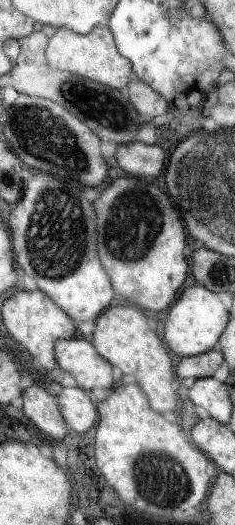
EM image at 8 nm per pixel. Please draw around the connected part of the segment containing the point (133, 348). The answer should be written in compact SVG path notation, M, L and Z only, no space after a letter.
M126 303L105 311L96 320L93 344L103 358L114 363L128 380L135 381L146 391L150 406L155 411L163 415L177 408L177 394L173 388L173 362L161 338L153 330L149 330L147 318L143 316L141 308Z

